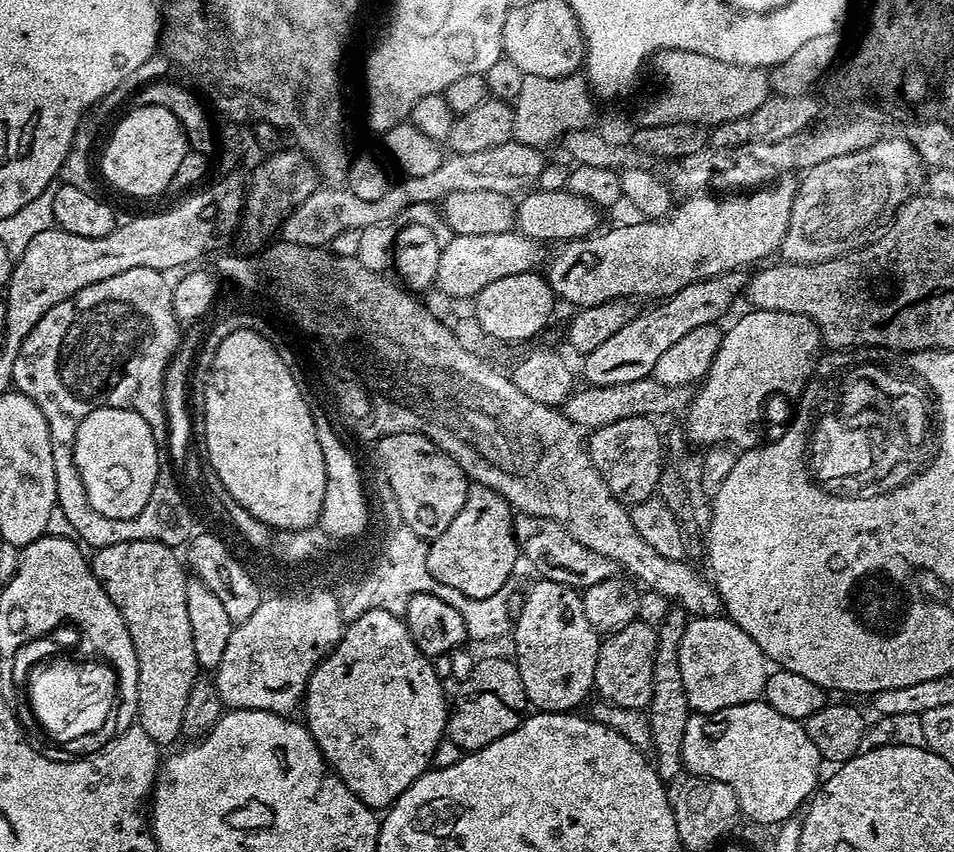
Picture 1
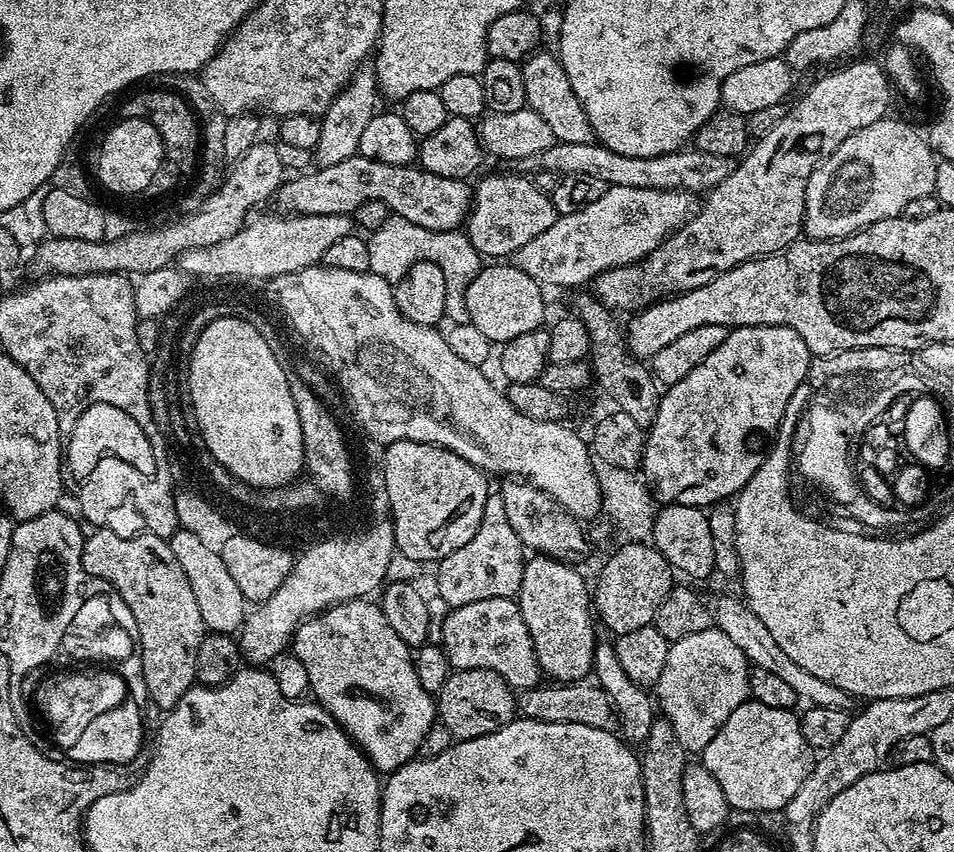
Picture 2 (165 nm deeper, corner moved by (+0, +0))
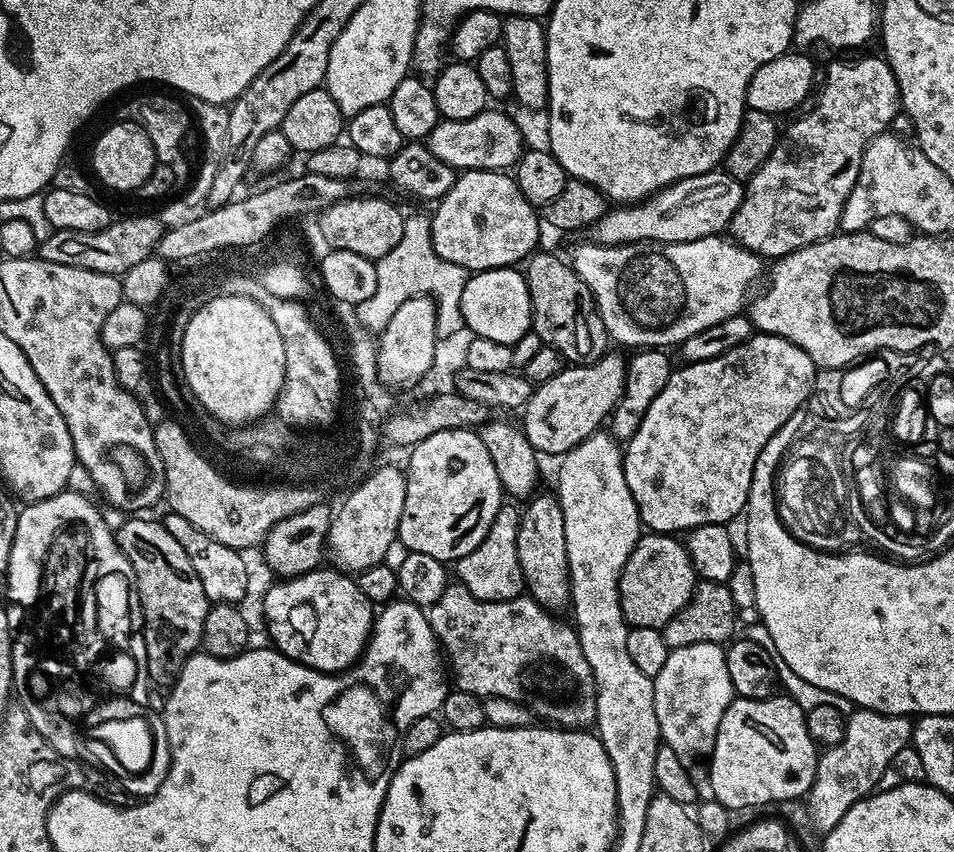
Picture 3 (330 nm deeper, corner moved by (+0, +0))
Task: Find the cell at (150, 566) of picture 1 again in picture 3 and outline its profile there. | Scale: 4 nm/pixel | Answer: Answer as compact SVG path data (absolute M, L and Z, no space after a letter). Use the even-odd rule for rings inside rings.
M128 518L128 521L116 532L116 544L120 552L128 556L132 563L131 575L134 577L134 587L141 595L141 614L144 616L142 633L146 644L146 671L149 681L167 685L175 681L180 673L180 668L201 647L204 638L204 623L210 607L210 601L206 598L206 590L202 590L202 582L198 582L198 574L194 574L194 566L190 566L190 558L186 558L186 550L178 546L175 538L164 528L163 523L152 520L136 520L140 518Z

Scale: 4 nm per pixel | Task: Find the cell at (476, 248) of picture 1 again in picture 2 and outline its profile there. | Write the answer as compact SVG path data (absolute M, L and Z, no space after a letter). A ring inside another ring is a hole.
M611 185L590 206L582 206L576 212L565 212L557 215L554 226L538 234L531 242L526 242L517 252L512 253L510 263L522 274L530 274L541 286L553 284L556 288L576 288L579 284L593 281L610 268L635 264L643 261L645 256L663 244L677 228L688 223L689 216L696 211L698 200L693 193L680 190L662 190L661 188L639 188L638 186Z

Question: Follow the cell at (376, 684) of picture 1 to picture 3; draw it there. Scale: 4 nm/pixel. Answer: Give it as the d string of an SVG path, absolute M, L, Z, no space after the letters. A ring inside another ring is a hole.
M327 567L276 582L280 584L264 596L264 616L276 651L308 668L335 674L352 667L364 652L374 627L374 605L351 575Z

